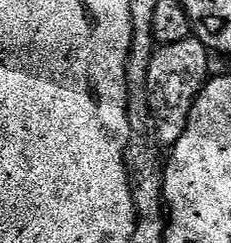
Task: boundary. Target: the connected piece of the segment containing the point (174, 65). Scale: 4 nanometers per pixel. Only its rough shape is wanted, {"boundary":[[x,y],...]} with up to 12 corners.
{"boundary":[[192,35],[154,52],[148,101],[159,145],[173,146],[211,73]]}

